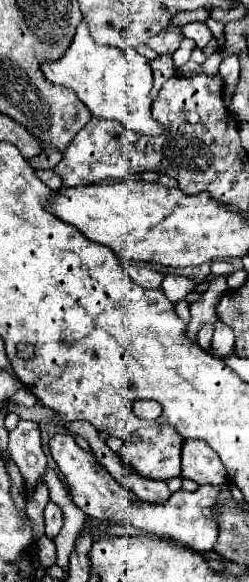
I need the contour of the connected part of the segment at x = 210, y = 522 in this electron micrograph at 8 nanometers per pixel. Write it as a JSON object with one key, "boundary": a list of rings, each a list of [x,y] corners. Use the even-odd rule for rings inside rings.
{"boundary":[[[56,434],[50,440],[50,454],[56,460],[60,472],[66,476],[70,484],[70,494],[74,504],[88,516],[100,518],[100,520],[118,520],[122,524],[130,524],[134,528],[154,532],[156,536],[168,536],[184,546],[192,546],[192,550],[208,550],[214,546],[218,538],[218,522],[214,518],[206,518],[202,514],[204,506],[212,506],[220,500],[220,494],[230,488],[230,484],[220,484],[220,486],[200,486],[196,492],[186,492],[178,490],[172,494],[162,504],[148,504],[148,502],[138,502],[136,496],[118,484],[96,460],[92,454],[82,450],[72,436],[68,434]]]}

